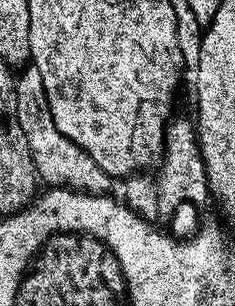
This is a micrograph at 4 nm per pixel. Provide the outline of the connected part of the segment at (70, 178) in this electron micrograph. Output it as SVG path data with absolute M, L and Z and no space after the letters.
M25 67L17 75L16 93L18 94L18 122L22 125L22 134L26 134L37 179L41 183L46 182L45 185L49 187L70 187L93 195L101 195L109 191L112 178L73 140L66 138L66 134L62 134L58 126L54 126L46 90L42 86L42 74L38 74L36 68Z

